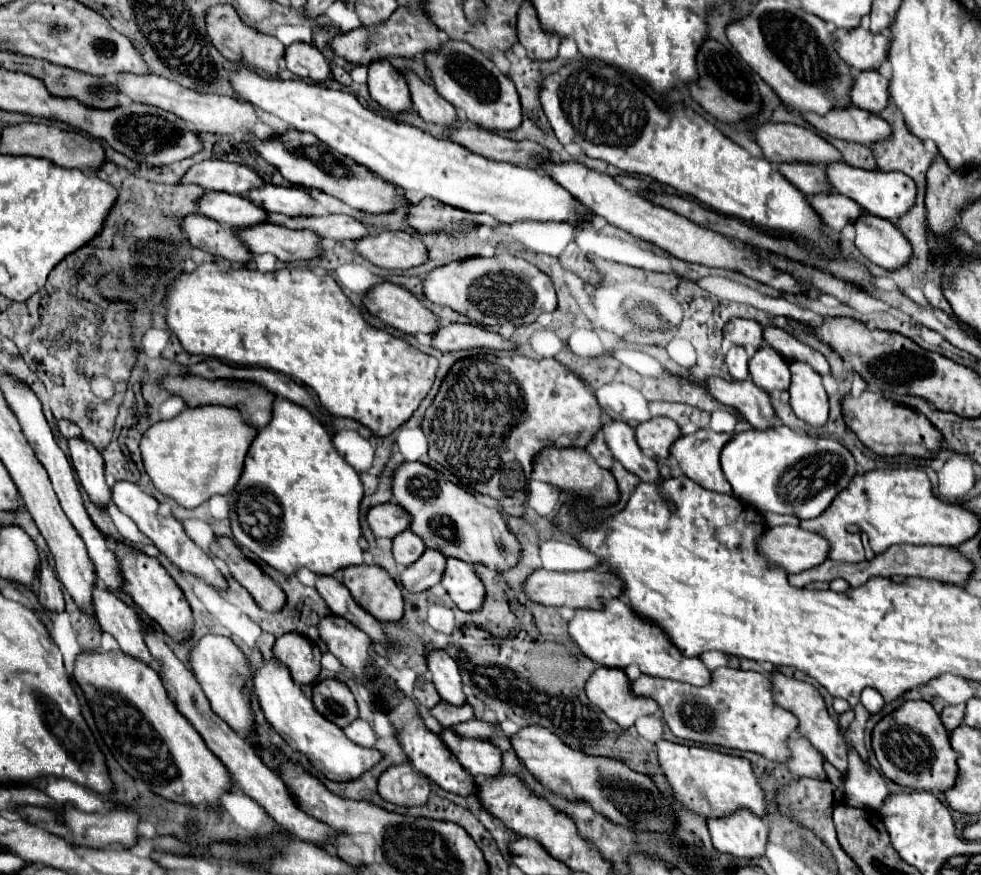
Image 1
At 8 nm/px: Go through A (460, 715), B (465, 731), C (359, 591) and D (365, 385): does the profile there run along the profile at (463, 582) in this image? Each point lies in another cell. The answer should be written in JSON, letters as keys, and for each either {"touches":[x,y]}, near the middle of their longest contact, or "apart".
{"A":"apart","B":"apart","C":"apart","D":"apart"}

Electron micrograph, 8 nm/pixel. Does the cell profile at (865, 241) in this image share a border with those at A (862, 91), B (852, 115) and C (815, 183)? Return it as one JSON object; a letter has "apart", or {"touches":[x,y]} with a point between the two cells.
{"A":"apart","B":"apart","C":"apart"}

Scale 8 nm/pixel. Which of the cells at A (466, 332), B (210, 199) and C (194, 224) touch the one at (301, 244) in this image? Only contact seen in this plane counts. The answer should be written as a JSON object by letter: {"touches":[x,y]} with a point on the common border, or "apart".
{"A":"apart","B":{"touches":[252,226]},"C":{"touches":[243,242]}}

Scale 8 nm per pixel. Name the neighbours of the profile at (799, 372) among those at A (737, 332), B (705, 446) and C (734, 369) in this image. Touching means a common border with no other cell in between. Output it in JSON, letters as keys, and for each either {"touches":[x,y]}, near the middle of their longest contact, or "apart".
{"A":"apart","B":"apart","C":"apart"}

